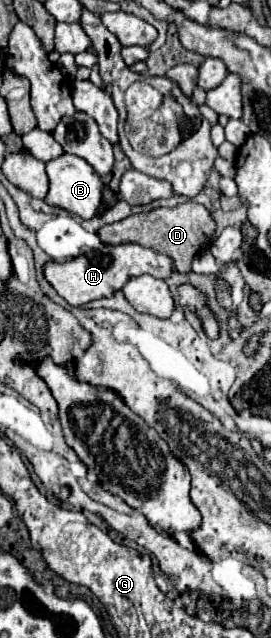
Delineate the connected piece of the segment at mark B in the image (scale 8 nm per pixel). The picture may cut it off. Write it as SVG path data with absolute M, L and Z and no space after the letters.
M64 153L46 163L46 173L48 173L48 181L50 181L50 191L44 201L48 205L56 205L60 209L76 213L82 219L92 219L96 215L100 201L102 201L102 179L84 159Z

